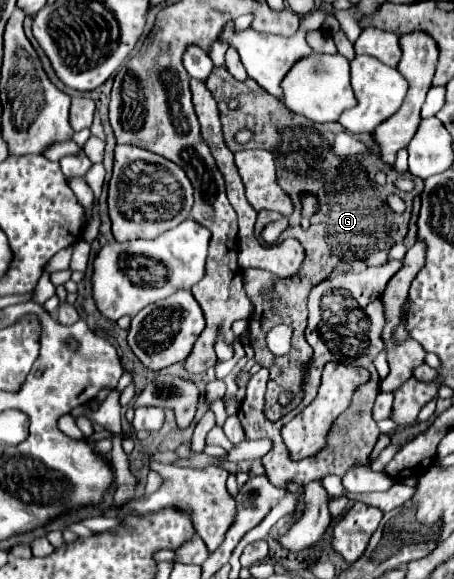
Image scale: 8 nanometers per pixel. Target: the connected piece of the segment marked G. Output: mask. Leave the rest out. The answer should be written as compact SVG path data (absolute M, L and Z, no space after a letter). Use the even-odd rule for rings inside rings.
M215 66L213 74L205 80L207 88L211 90L213 98L217 100L219 106L219 116L221 116L221 126L223 126L223 136L231 152L237 152L239 146L233 142L235 128L251 128L255 132L253 138L253 148L263 148L269 152L275 152L277 160L277 184L293 198L297 216L291 216L289 220L289 236L299 240L301 246L305 248L305 260L301 270L288 278L278 277L270 272L259 269L247 269L243 271L244 288L255 312L249 320L249 336L251 336L251 346L255 350L255 360L271 372L267 392L265 392L265 416L267 420L275 422L283 414L291 412L299 404L299 390L301 390L301 378L303 378L303 366L311 358L311 346L305 340L305 326L307 326L307 294L311 292L313 286L317 286L321 280L329 276L333 268L337 270L349 270L351 260L361 260L363 254L375 252L375 250L389 250L395 242L401 242L407 234L407 222L411 214L411 198L421 192L419 179L409 171L404 176L412 180L416 186L413 192L401 192L394 181L397 173L392 166L381 164L378 157L378 147L374 140L373 133L361 134L360 141L370 145L372 152L369 154L359 154L355 158L337 158L331 154L331 144L337 132L343 128L339 124L317 124L311 122L309 118L303 118L295 112L291 112L283 102L277 98L271 98L265 90L259 90L255 82L245 80L237 82L231 78L231 74L225 70L225 66ZM235 96L241 102L239 112L227 110L227 100ZM293 156L297 166L301 166L299 172L287 170L285 168L285 158ZM384 171L387 175L387 186L379 186L375 182L375 174ZM301 194L313 194L317 198L317 212L311 216L311 226L309 230L301 230ZM387 194L397 194L405 200L407 208L405 212L397 214L389 208L387 204ZM265 288L271 288L271 294L265 294ZM287 324L293 328L293 346L291 352L285 356L275 356L267 344L265 336L273 326ZM281 392L293 392L293 402L287 406L279 404L279 394Z

